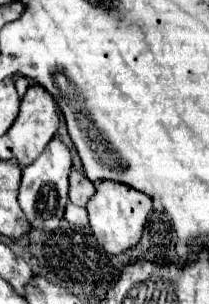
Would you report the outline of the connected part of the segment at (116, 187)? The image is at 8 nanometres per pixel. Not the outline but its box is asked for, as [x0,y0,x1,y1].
[86,181,152,255]

